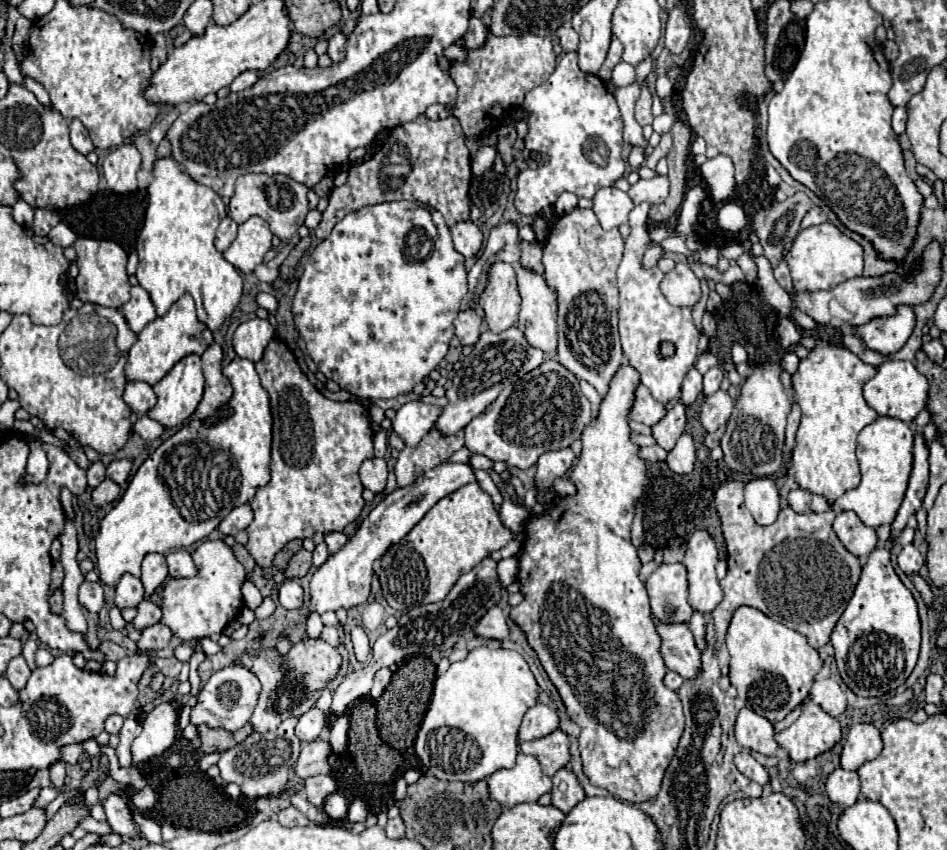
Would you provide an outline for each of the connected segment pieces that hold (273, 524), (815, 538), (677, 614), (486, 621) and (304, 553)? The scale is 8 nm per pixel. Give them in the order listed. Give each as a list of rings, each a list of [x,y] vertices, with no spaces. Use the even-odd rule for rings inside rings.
[[[274,338],[262,360],[256,362],[256,372],[260,376],[262,388],[270,396],[272,412],[272,480],[266,486],[260,486],[250,500],[254,510],[254,520],[248,530],[248,552],[256,558],[256,564],[262,568],[272,566],[272,558],[290,542],[312,538],[312,534],[330,534],[342,532],[346,524],[354,522],[364,506],[362,500],[362,482],[358,478],[358,468],[364,460],[372,458],[372,426],[368,408],[360,402],[334,402],[316,390],[316,386],[300,370],[290,348]]]
[[[730,480],[714,494],[728,548],[728,574],[720,580],[724,600],[710,612],[716,632],[716,652],[724,644],[730,620],[740,606],[752,606],[772,620],[800,632],[812,648],[830,642],[830,634],[848,606],[860,578],[860,560],[850,554],[832,530],[834,512],[794,514],[790,506],[770,526],[760,526],[744,506],[744,484]]]
[[[660,564],[658,570],[646,580],[650,608],[654,618],[662,622],[688,622],[692,606],[688,604],[686,568],[676,564]]]
[[[490,608],[478,622],[474,632],[482,638],[492,638],[492,640],[502,640],[508,636],[508,626],[506,626],[506,616],[502,614],[502,610]]]
[[[302,548],[292,556],[288,568],[284,570],[284,576],[286,578],[302,578],[310,570],[310,566],[312,566],[312,552]]]

